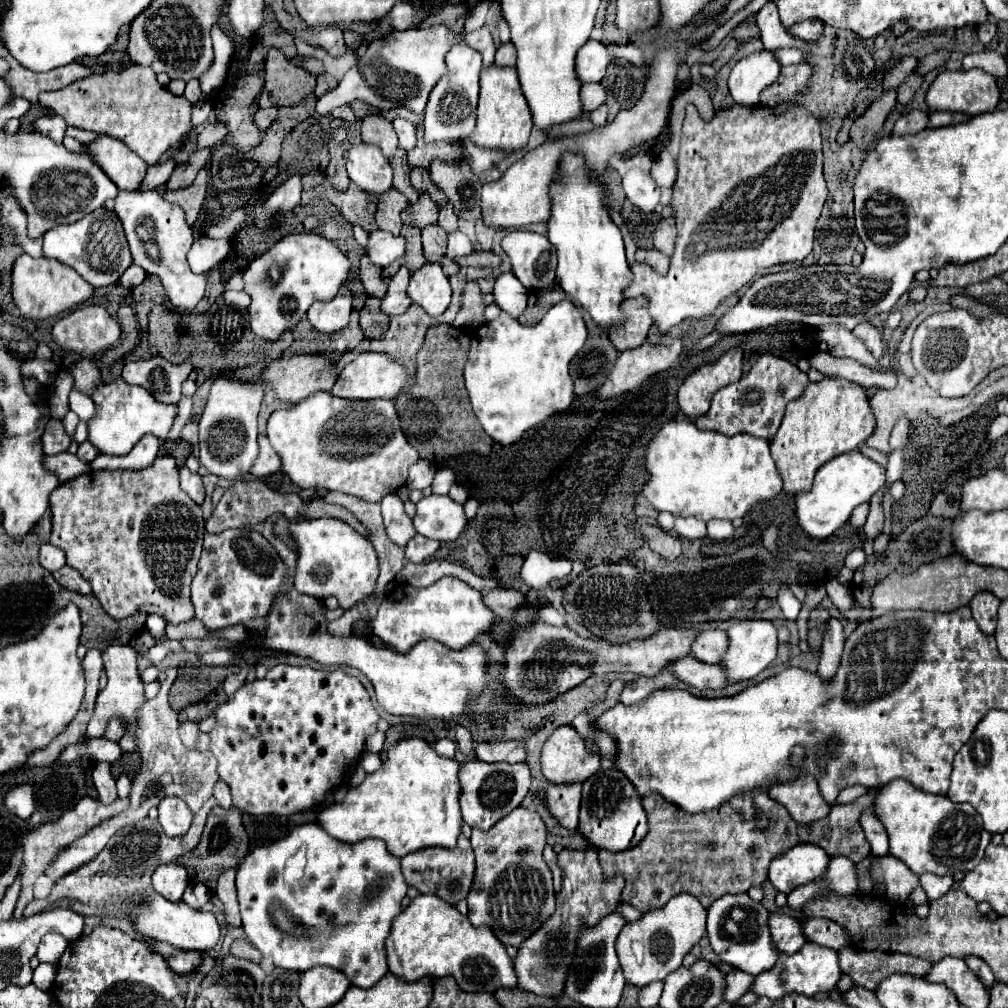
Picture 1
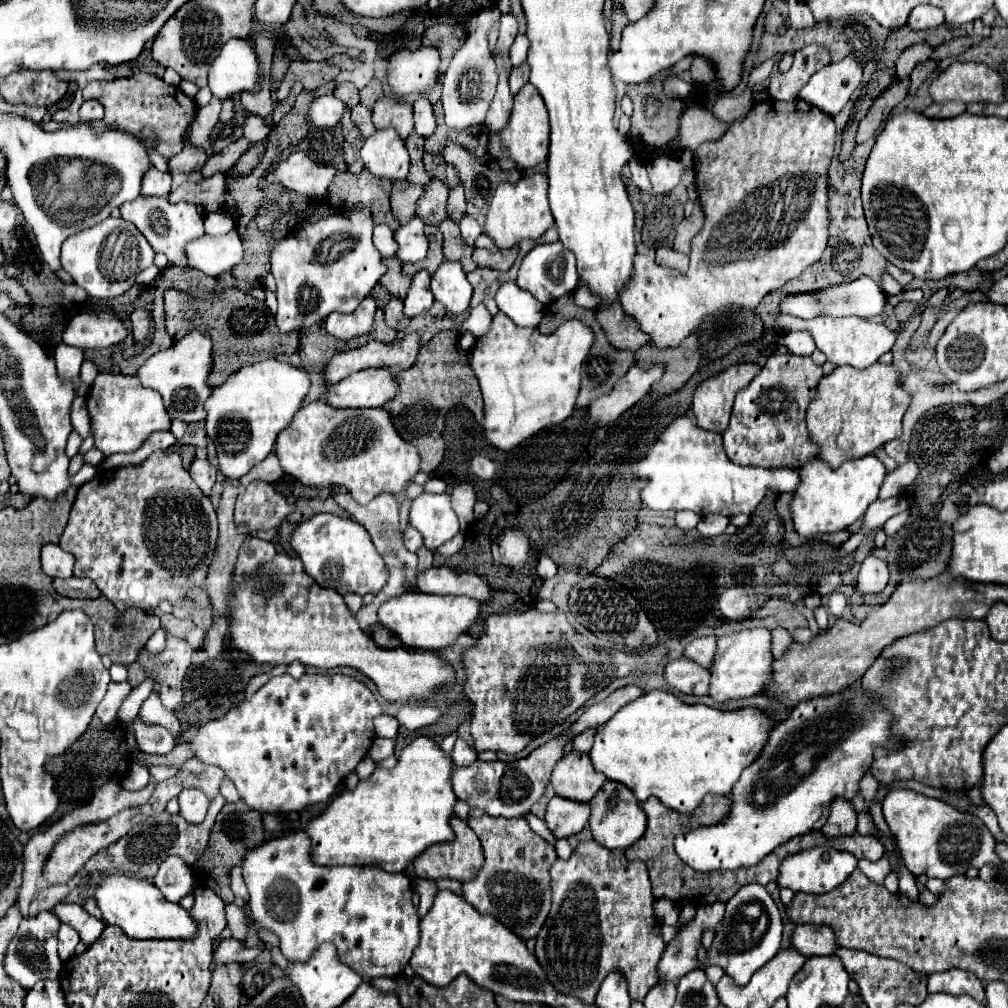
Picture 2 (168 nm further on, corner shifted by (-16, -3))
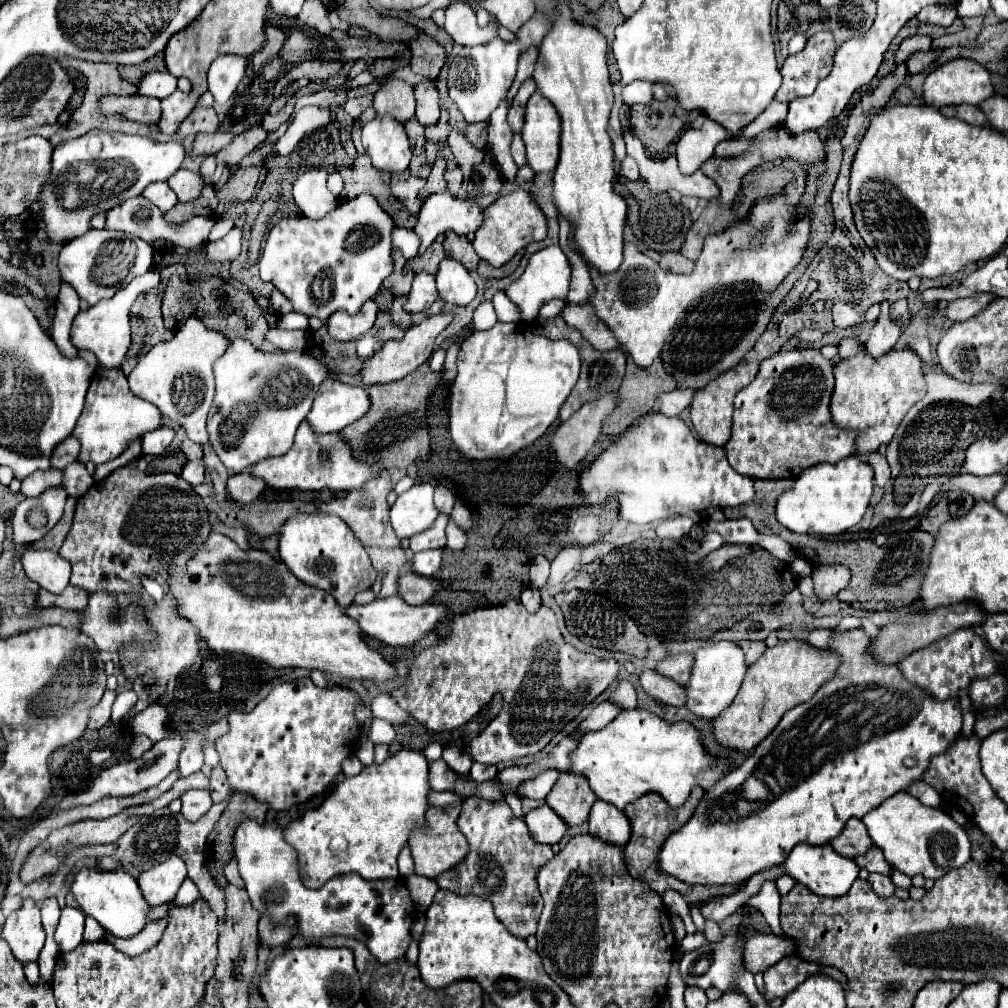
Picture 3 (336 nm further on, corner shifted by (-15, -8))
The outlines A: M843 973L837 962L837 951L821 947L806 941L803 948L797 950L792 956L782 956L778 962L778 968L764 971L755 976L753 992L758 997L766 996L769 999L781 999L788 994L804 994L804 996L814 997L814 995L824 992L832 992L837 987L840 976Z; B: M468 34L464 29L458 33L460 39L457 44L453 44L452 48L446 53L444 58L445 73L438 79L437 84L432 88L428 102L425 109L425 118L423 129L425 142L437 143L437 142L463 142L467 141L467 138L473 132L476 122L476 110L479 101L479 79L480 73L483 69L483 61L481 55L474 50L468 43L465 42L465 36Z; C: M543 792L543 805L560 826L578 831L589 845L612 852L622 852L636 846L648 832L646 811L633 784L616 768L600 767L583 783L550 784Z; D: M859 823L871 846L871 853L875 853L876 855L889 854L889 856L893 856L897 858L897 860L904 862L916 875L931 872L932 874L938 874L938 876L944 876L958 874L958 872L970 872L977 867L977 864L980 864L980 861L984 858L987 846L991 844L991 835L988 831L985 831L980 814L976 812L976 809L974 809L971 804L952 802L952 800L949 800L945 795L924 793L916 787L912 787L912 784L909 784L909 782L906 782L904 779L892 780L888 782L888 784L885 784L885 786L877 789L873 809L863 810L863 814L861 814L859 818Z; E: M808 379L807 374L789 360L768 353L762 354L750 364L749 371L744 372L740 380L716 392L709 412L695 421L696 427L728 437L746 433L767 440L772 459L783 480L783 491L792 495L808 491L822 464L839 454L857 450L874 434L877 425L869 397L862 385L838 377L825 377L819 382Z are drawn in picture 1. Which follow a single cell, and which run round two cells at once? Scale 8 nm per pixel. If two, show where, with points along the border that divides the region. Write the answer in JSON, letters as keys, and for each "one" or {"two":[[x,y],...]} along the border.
{"A":"one","B":"one","C":{"two":[[582,783],[579,807],[577,830]]},"D":{"two":[[873,809],[873,814],[885,830],[888,839],[888,853]]},"E":{"two":[[808,380],[802,392],[785,406],[776,433],[769,443]]}}

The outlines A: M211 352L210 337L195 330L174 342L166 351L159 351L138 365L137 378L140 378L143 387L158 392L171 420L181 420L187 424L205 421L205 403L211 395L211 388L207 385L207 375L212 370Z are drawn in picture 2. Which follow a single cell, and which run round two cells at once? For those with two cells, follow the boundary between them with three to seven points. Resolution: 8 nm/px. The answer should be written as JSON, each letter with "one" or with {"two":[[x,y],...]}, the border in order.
{"A":"one"}

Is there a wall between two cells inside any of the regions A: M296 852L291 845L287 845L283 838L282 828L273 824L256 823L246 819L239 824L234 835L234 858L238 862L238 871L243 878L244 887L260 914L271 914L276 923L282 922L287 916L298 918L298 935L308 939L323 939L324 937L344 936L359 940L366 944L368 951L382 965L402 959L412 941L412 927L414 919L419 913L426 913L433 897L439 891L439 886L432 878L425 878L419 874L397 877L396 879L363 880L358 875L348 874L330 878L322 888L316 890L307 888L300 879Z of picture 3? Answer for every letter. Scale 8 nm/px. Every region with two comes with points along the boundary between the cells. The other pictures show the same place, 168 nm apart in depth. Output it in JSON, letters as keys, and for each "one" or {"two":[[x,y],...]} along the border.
{"A":{"two":[[404,879],[403,882],[410,900],[417,912]]}}

